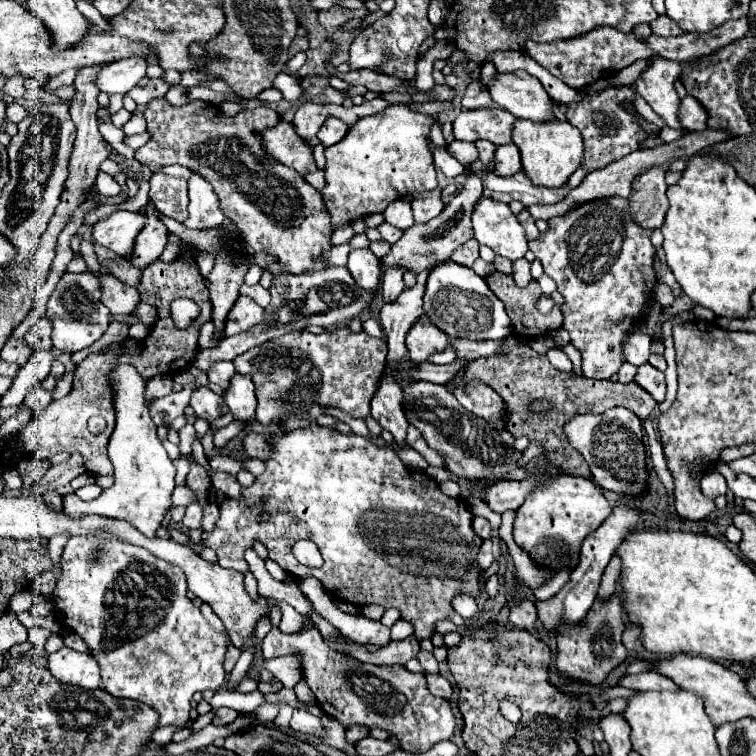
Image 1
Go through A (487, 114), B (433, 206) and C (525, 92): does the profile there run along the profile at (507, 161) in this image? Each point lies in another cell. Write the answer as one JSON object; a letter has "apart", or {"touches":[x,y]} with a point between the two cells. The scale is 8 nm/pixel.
{"A":{"touches":[504,143]},"B":"apart","C":"apart"}

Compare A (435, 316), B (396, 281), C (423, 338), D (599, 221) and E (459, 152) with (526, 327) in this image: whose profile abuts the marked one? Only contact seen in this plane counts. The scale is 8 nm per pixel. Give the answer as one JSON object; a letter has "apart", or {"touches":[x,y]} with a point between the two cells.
{"A":{"touches":[500,301]},"B":"apart","C":"apart","D":{"touches":[561,314]},"E":"apart"}

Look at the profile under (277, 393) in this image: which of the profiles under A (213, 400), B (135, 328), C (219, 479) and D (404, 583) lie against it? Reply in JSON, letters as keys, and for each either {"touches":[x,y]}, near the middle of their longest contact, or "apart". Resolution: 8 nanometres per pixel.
{"A":"apart","B":"apart","C":"apart","D":{"touches":[296,428]}}

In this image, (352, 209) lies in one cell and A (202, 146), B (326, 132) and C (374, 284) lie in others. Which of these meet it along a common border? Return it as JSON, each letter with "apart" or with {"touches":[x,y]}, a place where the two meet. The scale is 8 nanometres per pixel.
{"A":{"touches":[326,210]},"B":{"touches":[340,140]},"C":"apart"}

